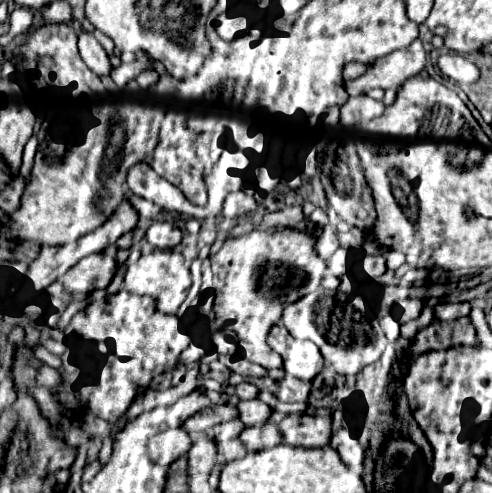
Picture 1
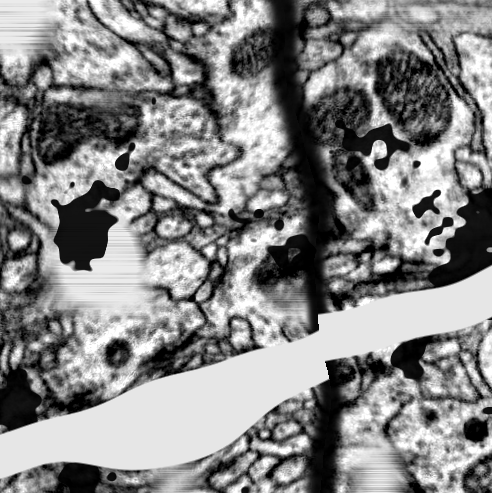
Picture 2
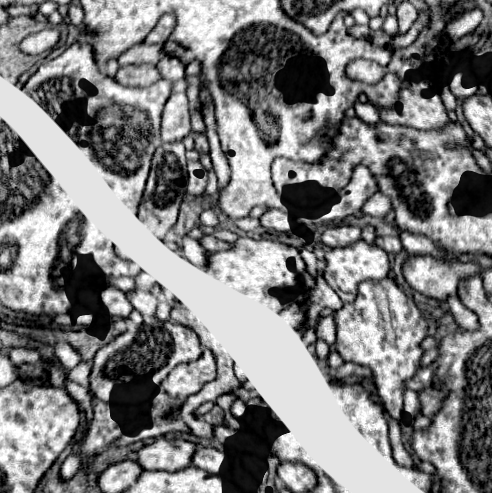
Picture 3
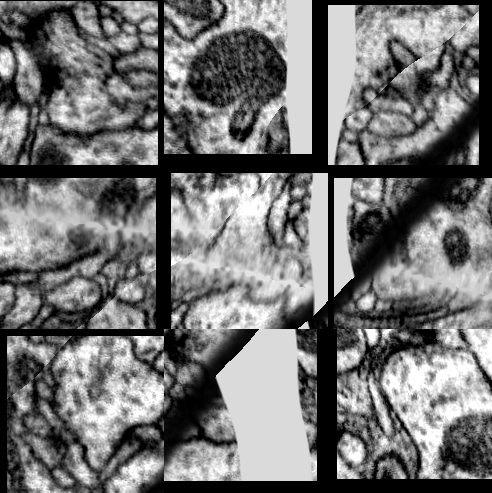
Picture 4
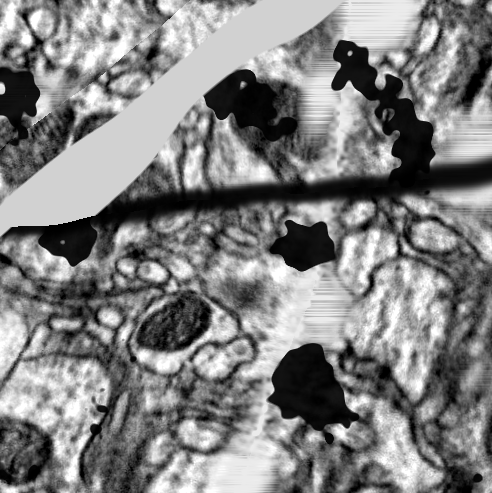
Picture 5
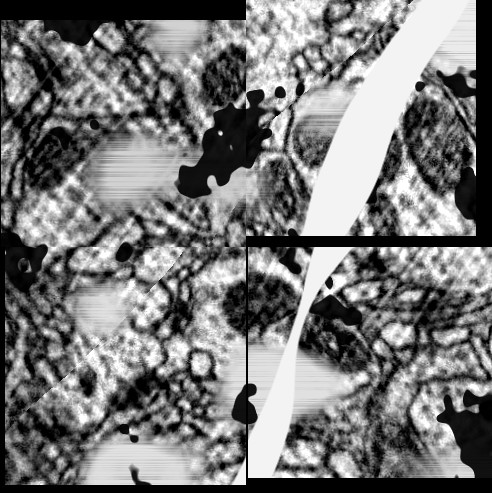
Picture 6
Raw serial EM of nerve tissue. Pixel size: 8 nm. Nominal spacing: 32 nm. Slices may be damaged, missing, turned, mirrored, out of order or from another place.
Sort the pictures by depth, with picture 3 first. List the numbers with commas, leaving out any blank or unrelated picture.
3, 4, 5, 1, 6, 2

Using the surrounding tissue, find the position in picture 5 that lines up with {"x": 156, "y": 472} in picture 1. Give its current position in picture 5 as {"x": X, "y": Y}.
{"x": 367, "y": 459}

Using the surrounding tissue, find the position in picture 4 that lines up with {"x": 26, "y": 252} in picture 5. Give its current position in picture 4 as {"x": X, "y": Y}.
{"x": 481, "y": 272}

